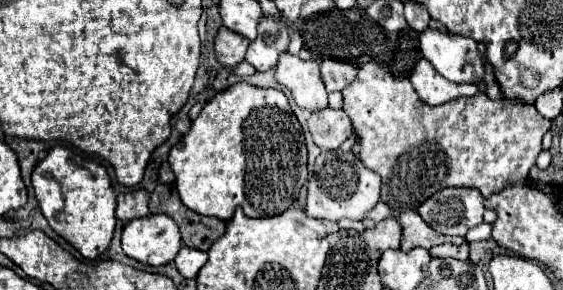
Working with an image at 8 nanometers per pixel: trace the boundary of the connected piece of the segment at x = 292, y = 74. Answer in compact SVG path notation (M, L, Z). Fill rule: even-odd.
M289 52L281 54L275 68L275 78L279 84L291 90L299 108L317 112L329 106L317 60L301 60Z

